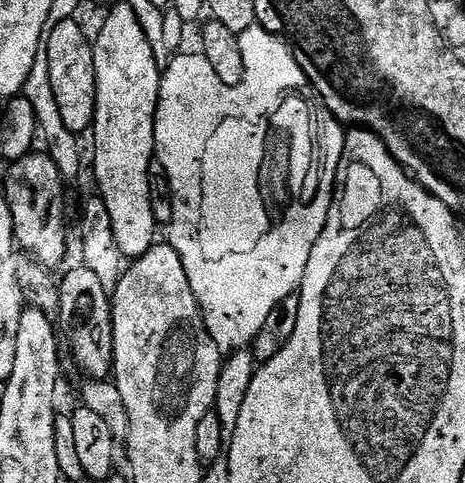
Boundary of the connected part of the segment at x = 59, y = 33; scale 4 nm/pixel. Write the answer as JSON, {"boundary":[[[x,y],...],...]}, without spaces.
{"boundary":[[[78,19],[59,22],[45,38],[49,82],[57,100],[58,111],[67,130],[79,133],[94,125],[97,110],[97,78],[93,66],[93,40],[83,33]]]}

